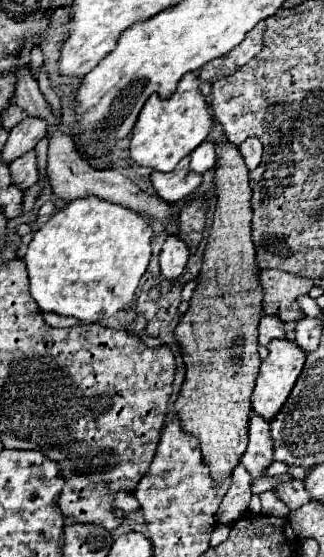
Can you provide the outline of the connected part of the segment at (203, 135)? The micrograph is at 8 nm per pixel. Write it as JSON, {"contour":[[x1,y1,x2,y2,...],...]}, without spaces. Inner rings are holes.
{"contour":[[185,74,177,92,169,100,151,96,141,110,141,116,131,134,131,158,139,166,149,166,159,172,171,172,181,158,189,156,201,142,207,140,213,128,207,98,199,90,197,74]]}

